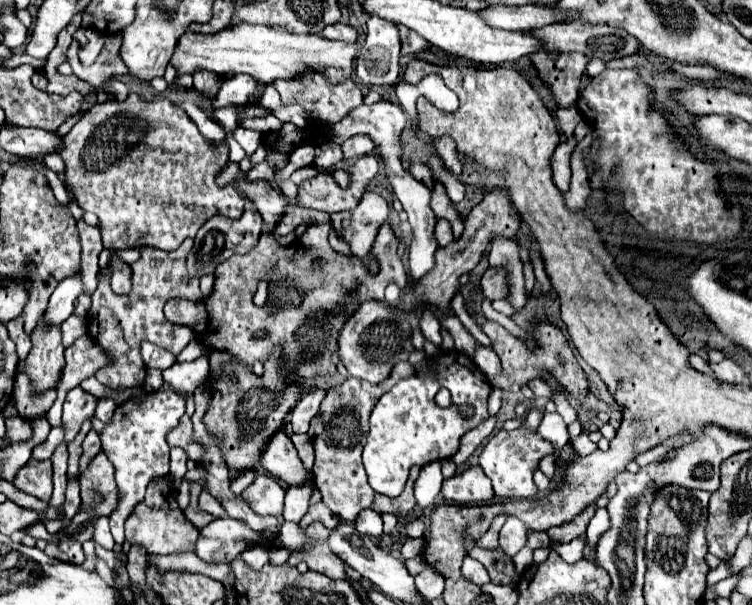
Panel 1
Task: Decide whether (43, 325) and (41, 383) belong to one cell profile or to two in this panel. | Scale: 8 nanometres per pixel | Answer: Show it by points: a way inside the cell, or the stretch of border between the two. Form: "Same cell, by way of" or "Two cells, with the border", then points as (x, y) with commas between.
Same cell, by way of (43, 363), (39, 376)

